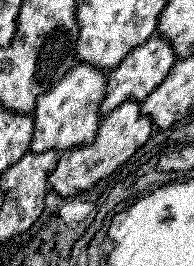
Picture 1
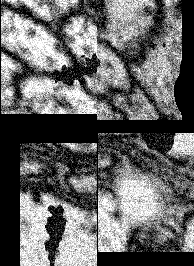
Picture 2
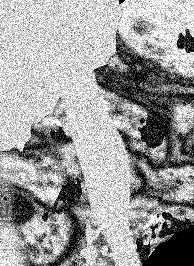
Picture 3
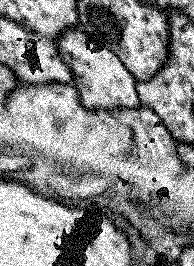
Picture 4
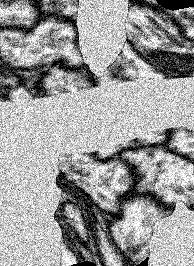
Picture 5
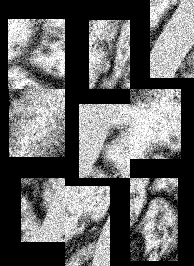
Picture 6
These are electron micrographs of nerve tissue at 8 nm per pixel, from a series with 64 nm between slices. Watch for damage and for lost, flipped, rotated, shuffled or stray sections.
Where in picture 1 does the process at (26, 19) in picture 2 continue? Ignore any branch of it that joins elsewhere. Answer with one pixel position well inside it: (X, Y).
(142, 71)

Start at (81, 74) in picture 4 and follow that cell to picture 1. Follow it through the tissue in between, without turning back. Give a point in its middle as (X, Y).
(65, 119)

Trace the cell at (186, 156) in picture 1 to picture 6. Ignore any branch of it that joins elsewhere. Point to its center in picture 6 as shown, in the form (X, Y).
(84, 253)

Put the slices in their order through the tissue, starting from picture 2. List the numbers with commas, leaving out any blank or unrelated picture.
2, 4, 6, 3, 5, 1

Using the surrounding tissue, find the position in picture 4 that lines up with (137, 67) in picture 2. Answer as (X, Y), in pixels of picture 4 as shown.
(143, 81)

